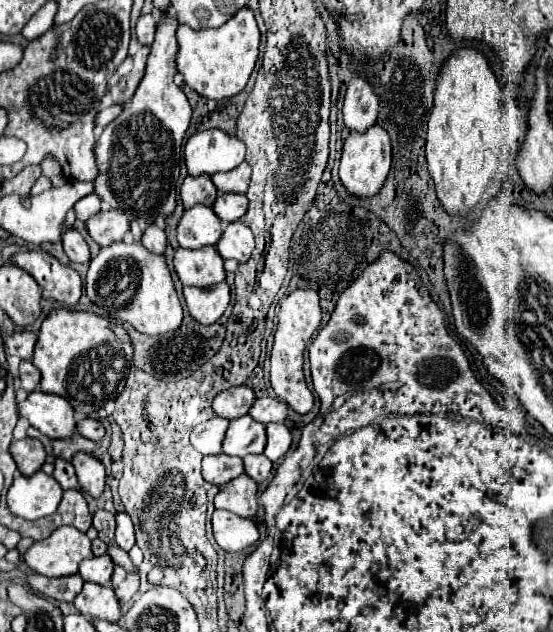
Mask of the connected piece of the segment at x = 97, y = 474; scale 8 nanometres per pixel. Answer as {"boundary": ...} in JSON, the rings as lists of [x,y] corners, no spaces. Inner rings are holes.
{"boundary":[[[77,454],[73,460],[81,490],[93,498],[101,498],[105,490],[105,466],[89,454]]]}

